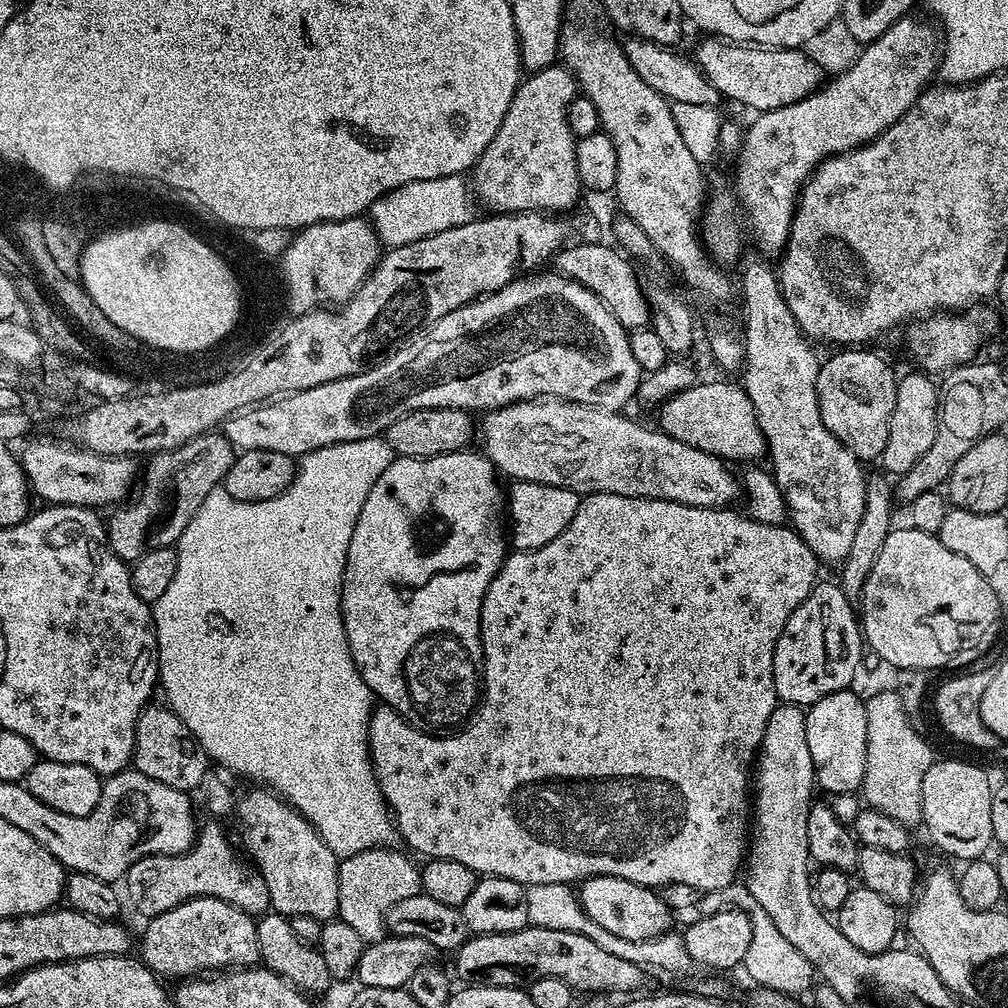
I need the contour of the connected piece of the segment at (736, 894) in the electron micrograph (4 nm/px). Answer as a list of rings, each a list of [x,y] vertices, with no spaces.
[[[733,882],[716,891],[708,891],[701,895],[696,903],[695,911],[700,916],[712,916],[724,907],[736,907],[742,909],[751,919],[751,938],[749,949],[746,950],[742,968],[754,980],[759,987],[772,989],[784,995],[799,996],[809,987],[813,987],[814,969],[804,955],[791,946],[790,942],[779,932],[777,926],[771,921],[769,914],[762,906],[758,905],[757,899],[750,894],[748,887],[742,882]]]

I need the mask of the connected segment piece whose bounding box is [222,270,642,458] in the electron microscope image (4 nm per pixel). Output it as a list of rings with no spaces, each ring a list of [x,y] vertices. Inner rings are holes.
[[[552,270],[543,272],[528,274],[523,278],[512,280],[496,292],[490,292],[472,300],[470,303],[462,305],[458,310],[450,310],[450,314],[446,314],[446,318],[438,318],[438,322],[434,322],[434,326],[423,333],[424,337],[421,335],[419,338],[413,339],[405,348],[398,350],[398,354],[386,358],[381,364],[376,364],[372,368],[365,368],[363,372],[353,376],[331,380],[322,386],[314,386],[310,390],[289,392],[279,398],[273,398],[265,403],[245,408],[243,412],[236,412],[233,416],[228,417],[222,425],[225,438],[228,439],[233,448],[240,452],[274,450],[278,454],[299,458],[305,456],[307,452],[313,452],[331,444],[358,442],[375,436],[383,437],[389,426],[398,418],[402,418],[408,412],[422,410],[423,408],[462,408],[465,410],[480,408],[479,410],[491,410],[493,408],[504,408],[507,404],[516,404],[519,400],[552,397],[557,400],[569,400],[575,404],[588,404],[591,408],[604,408],[607,412],[623,409],[623,404],[630,403],[632,395],[637,395],[640,392],[640,381],[642,379],[642,369],[637,359],[634,358],[634,350],[630,350],[629,329],[624,328],[622,322],[615,317],[607,305],[586,286]]]

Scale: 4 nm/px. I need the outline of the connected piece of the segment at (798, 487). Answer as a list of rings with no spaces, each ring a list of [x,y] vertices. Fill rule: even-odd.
[[[752,260],[744,268],[744,277],[741,278],[740,284],[738,280],[738,288],[739,291],[740,288],[744,291],[744,332],[742,331],[742,339],[744,341],[742,373],[744,372],[744,380],[742,379],[742,387],[754,406],[756,417],[758,418],[758,426],[764,431],[766,452],[769,457],[772,455],[770,471],[776,478],[776,484],[780,488],[780,492],[784,495],[784,506],[787,515],[790,517],[791,527],[803,538],[806,546],[810,546],[810,550],[816,555],[817,561],[836,560],[835,562],[843,562],[846,554],[850,554],[850,546],[854,543],[854,534],[858,531],[858,522],[862,522],[862,510],[866,506],[866,486],[864,485],[866,472],[860,469],[863,468],[861,461],[857,460],[854,454],[850,454],[850,450],[846,450],[846,446],[842,446],[842,442],[838,442],[838,438],[834,438],[834,434],[830,434],[830,430],[826,430],[826,426],[822,422],[822,414],[818,406],[818,394],[816,393],[818,370],[822,360],[821,357],[816,357],[816,352],[812,349],[815,347],[809,343],[804,333],[801,332],[794,314],[790,314],[790,310],[786,306],[786,298],[784,297],[783,290],[780,288],[777,269],[773,265],[771,268],[764,260]]]

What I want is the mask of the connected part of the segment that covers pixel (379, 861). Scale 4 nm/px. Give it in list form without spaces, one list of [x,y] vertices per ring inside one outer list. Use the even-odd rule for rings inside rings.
[[[385,846],[383,848],[371,848],[360,851],[356,855],[345,857],[339,868],[339,902],[337,915],[339,919],[349,923],[358,936],[362,938],[365,945],[373,944],[383,940],[386,935],[386,919],[389,910],[402,902],[405,898],[414,897],[421,893],[420,871],[417,865],[413,865],[411,860],[402,853]]]

